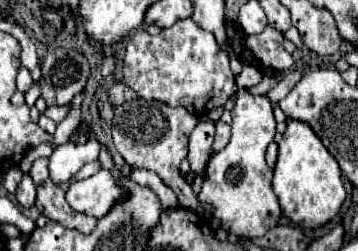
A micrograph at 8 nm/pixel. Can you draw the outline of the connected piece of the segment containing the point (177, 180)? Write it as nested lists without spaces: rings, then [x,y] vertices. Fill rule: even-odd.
[[[136,98],[116,108],[114,120],[112,120],[112,138],[114,138],[116,150],[122,154],[122,158],[130,166],[156,172],[162,178],[162,182],[176,192],[180,208],[192,210],[196,214],[198,212],[204,214],[190,184],[186,184],[184,174],[180,172],[180,162],[188,154],[188,136],[196,124],[198,124],[198,118],[184,108],[170,108],[156,100],[148,102],[144,98]]]

